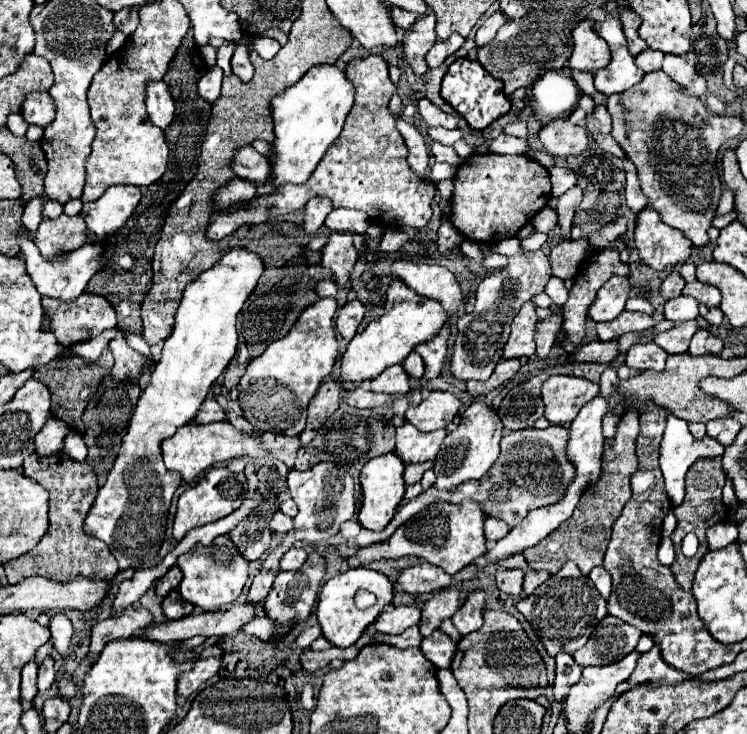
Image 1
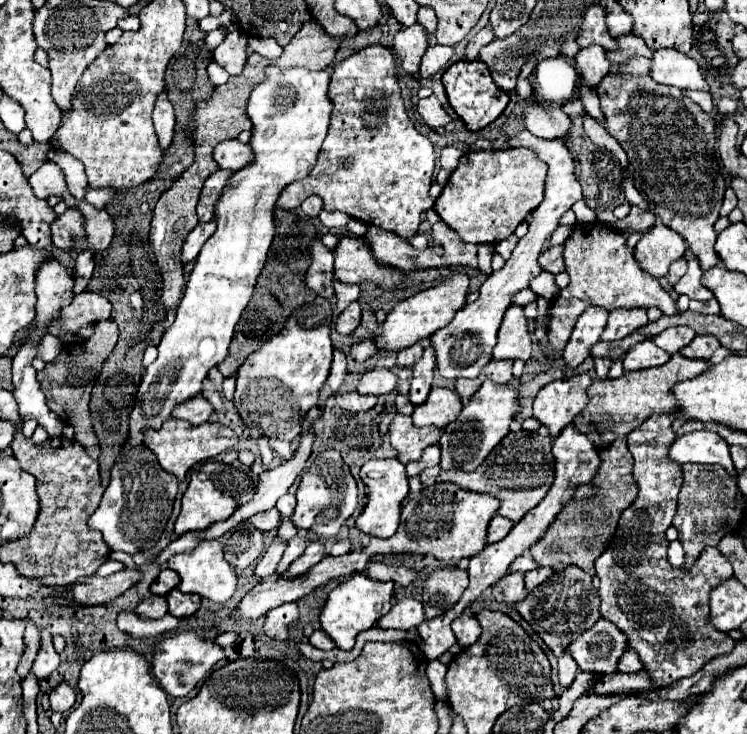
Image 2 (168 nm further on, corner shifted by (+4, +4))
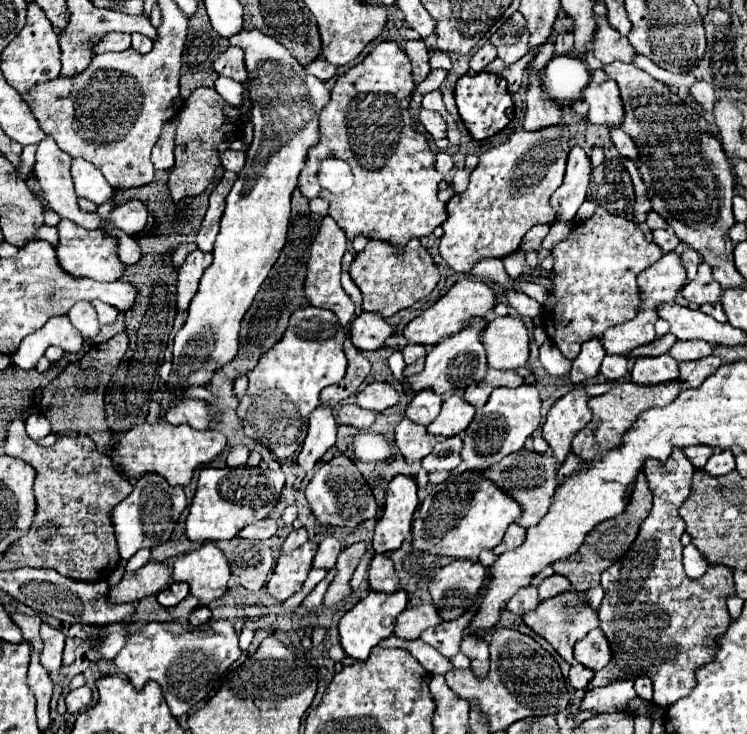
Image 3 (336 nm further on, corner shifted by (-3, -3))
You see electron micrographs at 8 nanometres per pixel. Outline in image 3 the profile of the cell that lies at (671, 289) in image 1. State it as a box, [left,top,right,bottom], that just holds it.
[681,249,701,281]

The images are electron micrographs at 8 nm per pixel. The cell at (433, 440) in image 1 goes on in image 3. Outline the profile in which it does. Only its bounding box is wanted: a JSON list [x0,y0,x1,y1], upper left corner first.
[395,419,441,465]

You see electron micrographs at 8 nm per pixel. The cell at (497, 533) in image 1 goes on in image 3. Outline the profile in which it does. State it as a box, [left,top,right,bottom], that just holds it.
[493,523,525,555]

